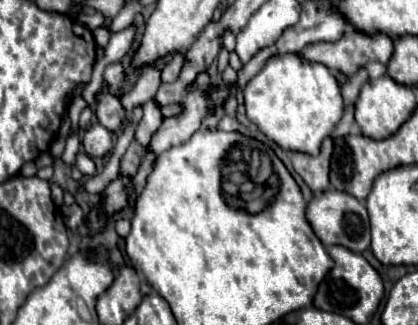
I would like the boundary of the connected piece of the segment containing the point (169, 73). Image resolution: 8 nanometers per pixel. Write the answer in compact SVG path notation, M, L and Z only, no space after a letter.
M176 54L169 65L163 70L161 74L161 82L167 83L175 81L180 75L185 60L186 58L183 57L183 54Z

